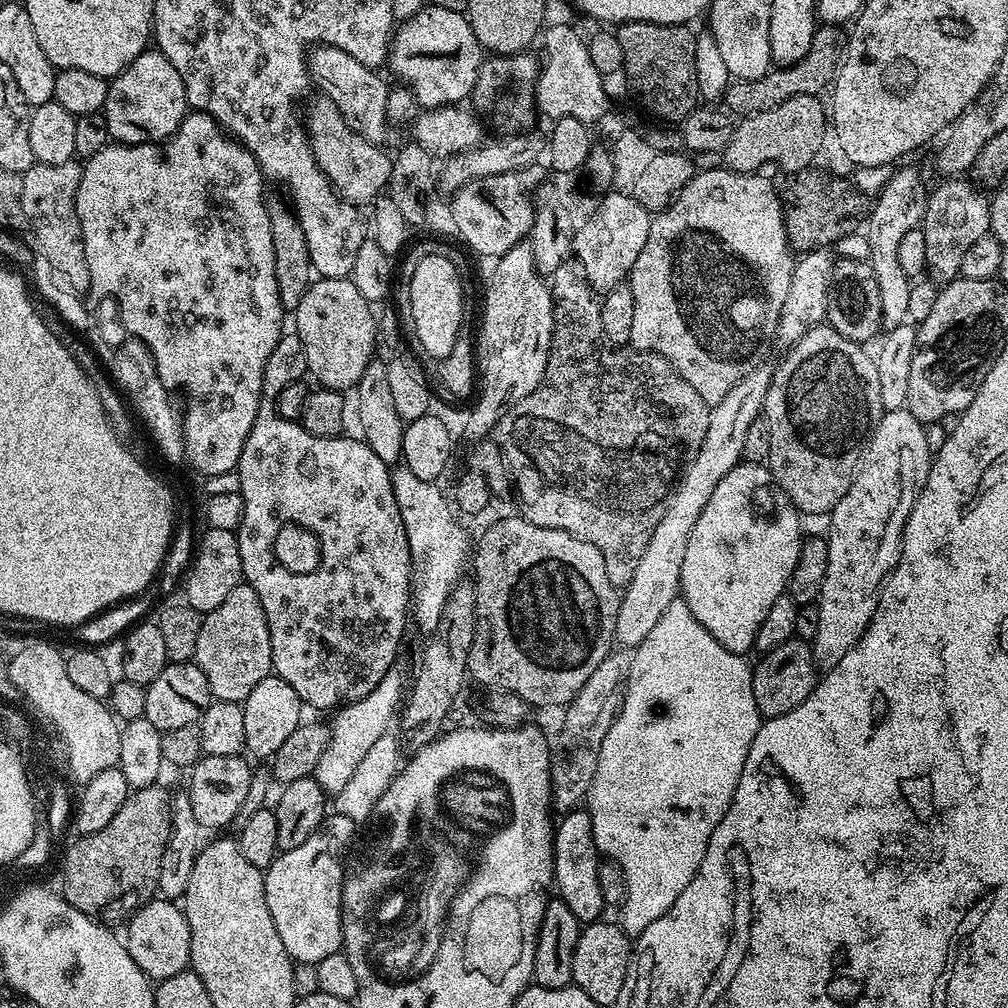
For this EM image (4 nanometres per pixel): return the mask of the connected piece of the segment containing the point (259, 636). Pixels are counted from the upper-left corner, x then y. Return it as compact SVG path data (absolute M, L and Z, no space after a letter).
M241 582L234 586L219 606L203 613L194 662L206 674L213 697L235 704L243 704L262 678L273 675L266 610L262 610L262 602L258 602L258 594L249 584Z

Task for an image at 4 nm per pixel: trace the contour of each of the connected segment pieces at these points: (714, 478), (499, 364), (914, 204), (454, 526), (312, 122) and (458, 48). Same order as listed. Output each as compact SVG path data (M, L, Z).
M753 367L744 375L734 388L730 390L722 402L711 405L706 426L706 438L702 438L702 446L684 466L684 471L676 482L672 495L664 506L662 518L658 518L658 526L654 526L654 534L650 534L650 542L642 553L642 559L634 570L634 578L622 589L620 605L616 615L617 645L628 650L635 648L650 634L650 630L658 623L658 618L681 595L680 575L682 562L686 558L686 542L690 542L690 530L694 530L694 522L702 514L706 502L710 502L710 494L730 470L742 460L742 441L746 439L746 430L750 430L750 422L754 422L764 411L764 399L772 381L773 369Z
M527 243L515 244L506 254L495 257L493 264L484 284L480 333L474 336L478 391L474 396L476 405L464 424L464 432L472 442L485 439L508 409L544 381L552 341L552 290L549 281L536 271Z
M897 167L890 182L875 197L873 206L866 216L868 224L868 256L866 262L871 266L874 282L878 286L880 299L880 323L885 329L893 328L906 321L906 306L910 306L912 284L906 270L898 263L898 245L910 230L920 228L924 218L926 187L916 168Z
M403 466L397 467L391 473L391 478L394 498L402 514L402 526L406 530L410 554L414 561L410 585L412 591L410 616L418 627L430 630L438 624L446 598L465 575L464 563L467 560L469 563L470 560L468 532L456 521L457 513L449 497L447 500L436 489L437 485L433 481L423 480L415 474L410 474L410 470Z
M321 96L315 97L315 99L306 114L304 113L304 125L309 138L309 148L315 158L316 165L319 166L319 170L332 185L333 192L340 200L357 206L362 206L364 202L371 203L375 201L387 187L388 176L391 172L391 159L382 152L384 150L381 147L370 143L360 135L354 134L338 112L334 102Z
M425 6L393 31L388 46L386 68L389 68L400 79L397 81L403 87L410 90L413 101L421 109L431 110L456 106L464 102L464 99L467 101L472 93L473 85L476 84L476 74L481 63L482 49L476 41L474 30L471 29L465 13L455 12L449 8Z

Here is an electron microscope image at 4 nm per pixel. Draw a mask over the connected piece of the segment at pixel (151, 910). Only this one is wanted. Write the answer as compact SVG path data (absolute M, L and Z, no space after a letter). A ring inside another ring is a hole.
M153 898L127 917L127 924L128 933L123 933L123 942L128 947L130 958L134 958L138 970L148 975L149 980L159 982L189 967L190 926L179 903Z

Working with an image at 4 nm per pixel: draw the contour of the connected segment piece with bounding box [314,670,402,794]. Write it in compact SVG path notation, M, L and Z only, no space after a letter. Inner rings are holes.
M393 670L370 690L370 694L361 700L355 700L353 704L343 705L335 713L336 716L328 728L328 745L322 750L322 758L318 758L318 764L314 773L314 778L318 786L326 794L335 794L350 782L350 777L354 770L358 770L362 758L366 758L366 753L393 727L394 719L398 714L398 705L402 700L402 688L400 692L399 671ZM396 703L397 708L396 708Z

